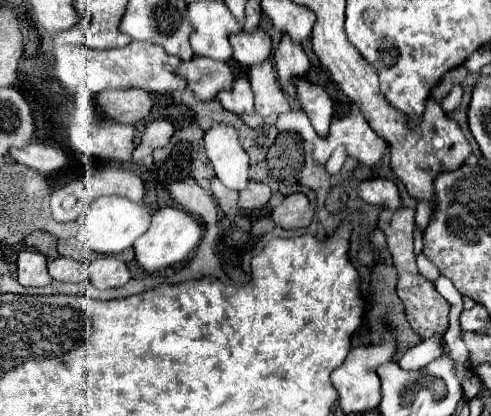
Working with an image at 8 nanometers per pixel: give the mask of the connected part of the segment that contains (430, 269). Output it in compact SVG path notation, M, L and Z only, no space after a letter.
M416 256L416 262L418 262L418 268L420 268L420 274L426 276L430 282L436 282L436 278L440 278L440 272L436 270L436 264L432 264L426 256Z

